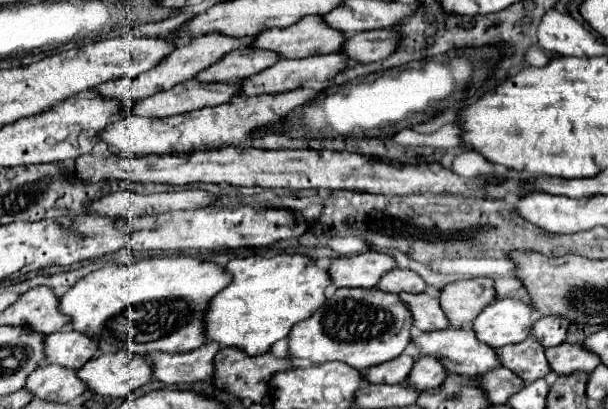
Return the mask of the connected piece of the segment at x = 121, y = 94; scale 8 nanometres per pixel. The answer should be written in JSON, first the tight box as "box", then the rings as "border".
{"box":[96,33,256,99],"border":[[[208,33],[208,35],[200,35],[200,37],[194,37],[188,41],[188,45],[184,47],[178,47],[172,55],[168,55],[164,59],[164,63],[160,61],[158,67],[154,67],[152,71],[146,71],[144,75],[140,75],[138,79],[116,79],[112,83],[104,83],[102,87],[96,89],[98,95],[108,95],[108,97],[116,97],[116,99],[144,99],[144,97],[150,97],[158,91],[166,91],[166,89],[172,89],[174,85],[178,83],[184,83],[184,81],[190,81],[194,79],[200,71],[204,71],[206,67],[214,65],[216,61],[220,61],[226,53],[230,51],[236,51],[236,49],[244,49],[244,47],[250,47],[252,45],[252,39],[256,37],[244,37],[244,39],[234,39],[230,35],[218,35],[218,33]]]}

